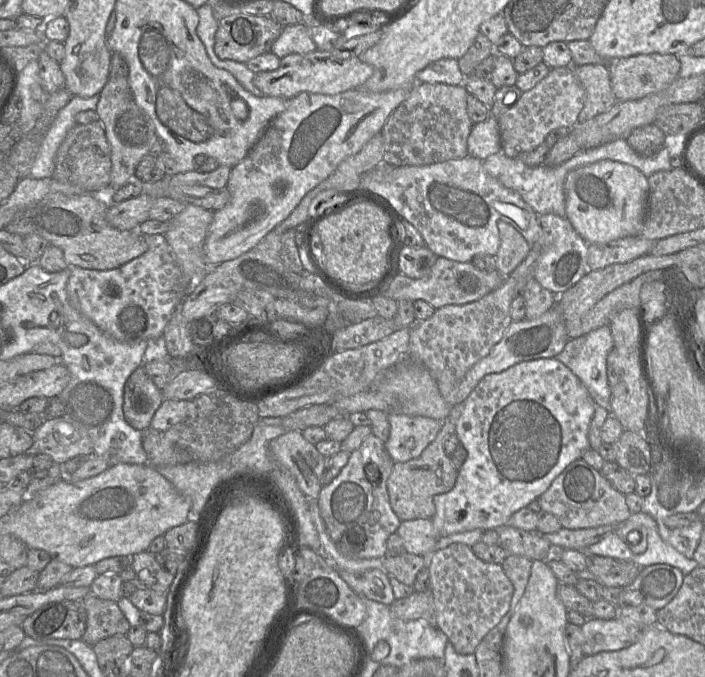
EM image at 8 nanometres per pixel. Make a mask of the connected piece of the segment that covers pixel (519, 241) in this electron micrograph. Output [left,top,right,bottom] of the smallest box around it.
[495,221,531,277]

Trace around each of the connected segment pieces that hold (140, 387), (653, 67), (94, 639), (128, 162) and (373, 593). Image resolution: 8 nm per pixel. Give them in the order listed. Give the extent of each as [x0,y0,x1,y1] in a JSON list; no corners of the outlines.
[[123,366,163,432],[607,54,680,101],[82,593,131,646],[96,77,158,193],[325,556,395,606]]

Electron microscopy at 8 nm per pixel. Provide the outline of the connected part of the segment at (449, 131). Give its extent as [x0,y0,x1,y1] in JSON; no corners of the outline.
[382,83,474,166]

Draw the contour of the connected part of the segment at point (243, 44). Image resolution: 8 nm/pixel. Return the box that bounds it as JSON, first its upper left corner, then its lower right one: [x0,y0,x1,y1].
[214,14,282,64]

